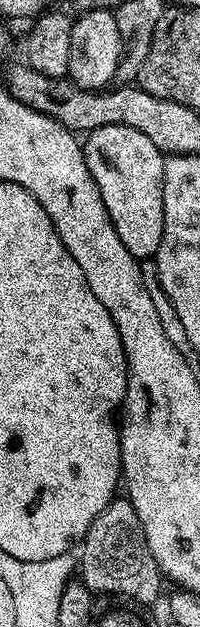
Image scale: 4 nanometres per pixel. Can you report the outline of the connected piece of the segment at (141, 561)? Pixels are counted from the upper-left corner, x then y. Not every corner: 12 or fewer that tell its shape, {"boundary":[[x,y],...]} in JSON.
{"boundary":[[115,498],[81,541],[95,594],[150,604],[164,577],[129,499]]}

